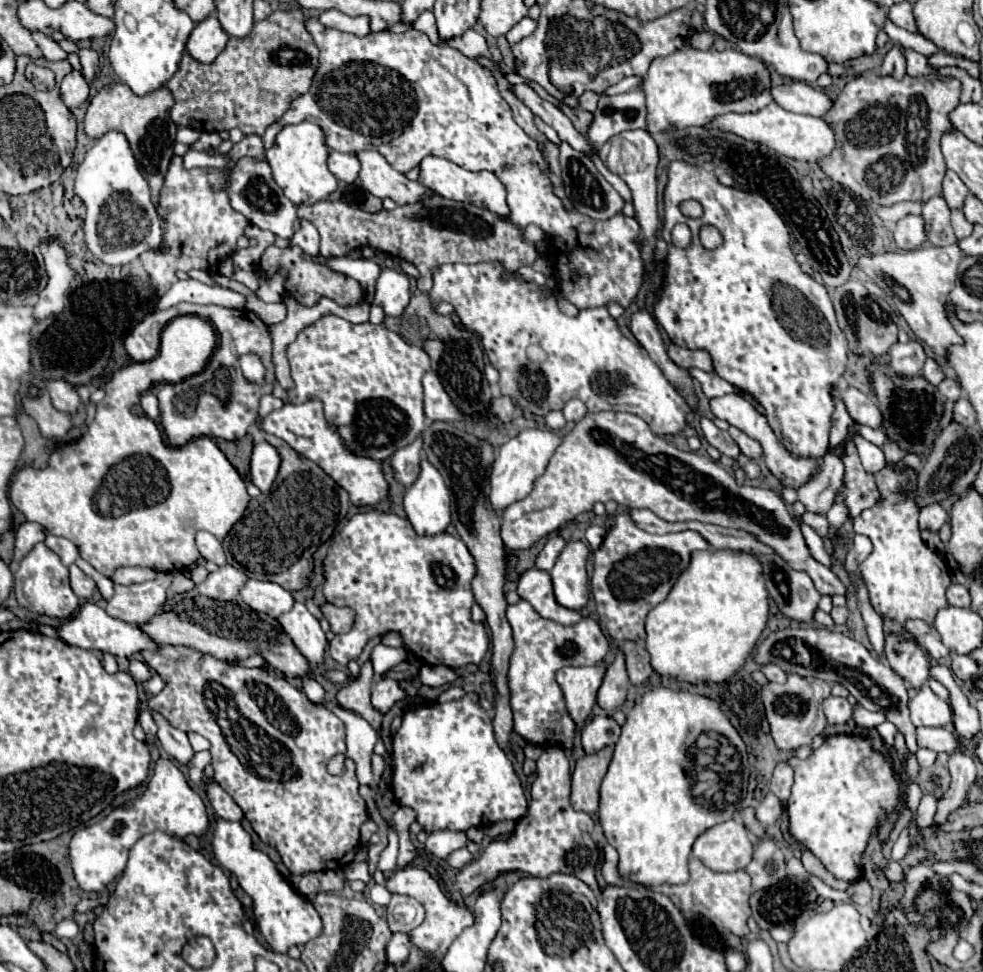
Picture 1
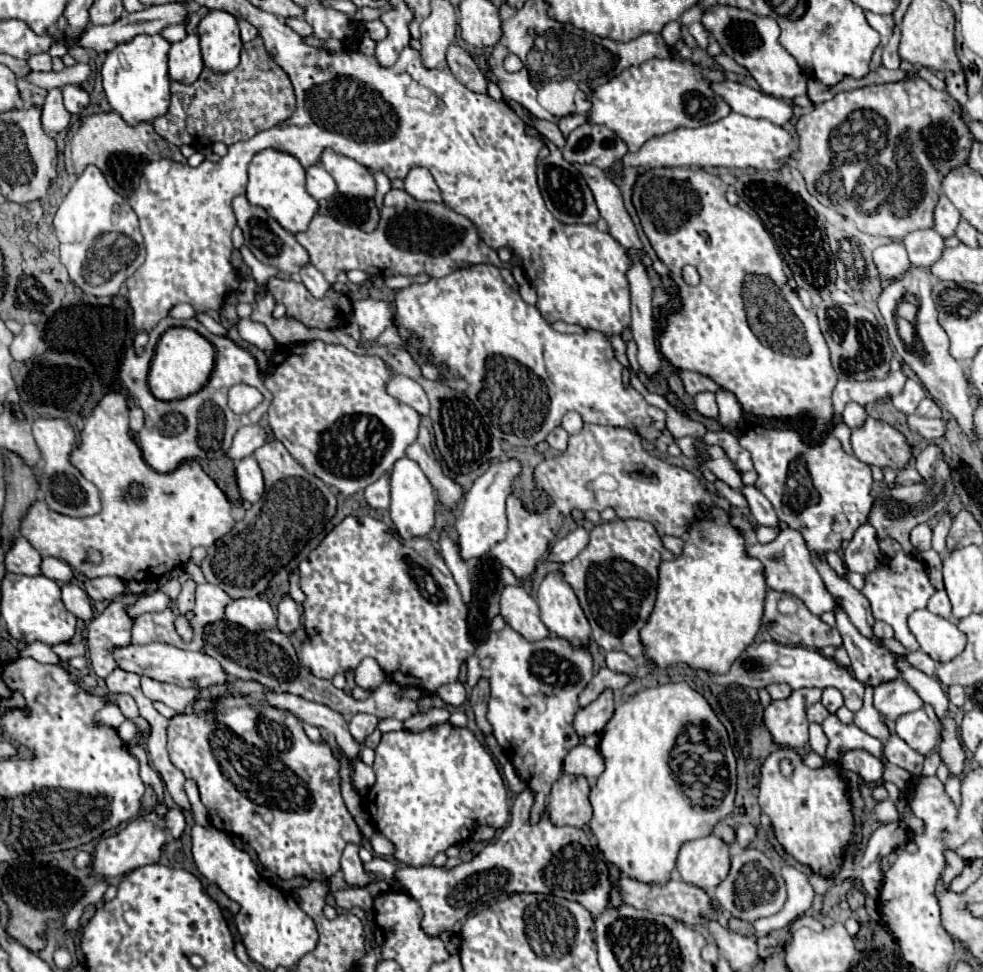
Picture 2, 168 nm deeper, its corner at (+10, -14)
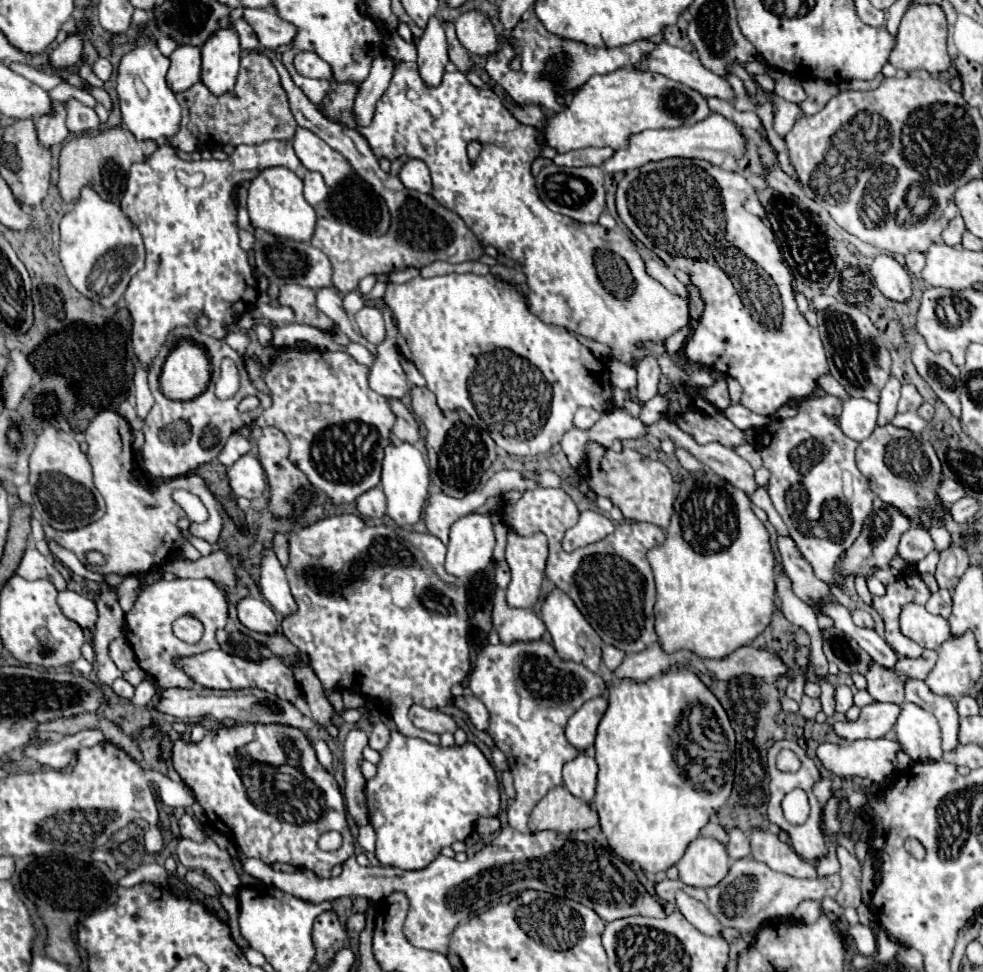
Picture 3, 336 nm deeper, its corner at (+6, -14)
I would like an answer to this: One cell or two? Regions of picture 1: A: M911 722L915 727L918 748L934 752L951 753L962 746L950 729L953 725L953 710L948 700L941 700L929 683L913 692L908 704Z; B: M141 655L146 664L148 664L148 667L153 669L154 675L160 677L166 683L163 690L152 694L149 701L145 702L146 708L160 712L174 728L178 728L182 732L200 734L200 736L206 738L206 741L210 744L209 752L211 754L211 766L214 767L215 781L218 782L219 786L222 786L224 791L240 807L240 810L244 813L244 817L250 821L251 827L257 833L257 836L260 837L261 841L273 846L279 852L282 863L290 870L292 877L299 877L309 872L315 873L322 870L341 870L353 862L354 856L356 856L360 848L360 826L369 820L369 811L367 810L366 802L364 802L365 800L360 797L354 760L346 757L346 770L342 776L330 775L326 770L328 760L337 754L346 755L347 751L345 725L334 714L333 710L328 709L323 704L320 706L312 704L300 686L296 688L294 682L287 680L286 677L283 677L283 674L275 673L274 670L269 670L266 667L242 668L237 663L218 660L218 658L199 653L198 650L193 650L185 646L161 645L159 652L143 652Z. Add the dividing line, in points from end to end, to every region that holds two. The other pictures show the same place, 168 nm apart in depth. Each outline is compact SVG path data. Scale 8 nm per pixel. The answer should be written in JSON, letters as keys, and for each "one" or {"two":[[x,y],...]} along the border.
{"A":{"two":[[915,727],[926,725],[949,728]]},"B":"one"}

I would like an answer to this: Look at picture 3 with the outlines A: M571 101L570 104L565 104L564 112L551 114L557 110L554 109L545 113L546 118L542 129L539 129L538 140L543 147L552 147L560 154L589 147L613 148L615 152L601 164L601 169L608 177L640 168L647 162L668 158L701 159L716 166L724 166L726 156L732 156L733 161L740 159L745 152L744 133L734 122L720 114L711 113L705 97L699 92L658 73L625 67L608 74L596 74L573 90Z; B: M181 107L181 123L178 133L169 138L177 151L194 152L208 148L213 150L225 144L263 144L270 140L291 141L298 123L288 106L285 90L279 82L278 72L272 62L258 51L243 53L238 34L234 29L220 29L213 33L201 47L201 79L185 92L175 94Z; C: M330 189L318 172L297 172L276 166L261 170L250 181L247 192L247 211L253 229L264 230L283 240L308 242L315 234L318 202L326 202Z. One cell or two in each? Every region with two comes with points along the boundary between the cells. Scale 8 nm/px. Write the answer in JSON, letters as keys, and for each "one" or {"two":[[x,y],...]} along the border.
{"A":{"two":[[710,112],[691,125],[646,128],[632,133],[627,138],[625,146],[615,151]]},"B":{"two":[[243,53],[240,56],[235,84],[228,91],[215,95],[200,82]]},"C":{"two":[[300,172],[303,197],[316,208]]}}

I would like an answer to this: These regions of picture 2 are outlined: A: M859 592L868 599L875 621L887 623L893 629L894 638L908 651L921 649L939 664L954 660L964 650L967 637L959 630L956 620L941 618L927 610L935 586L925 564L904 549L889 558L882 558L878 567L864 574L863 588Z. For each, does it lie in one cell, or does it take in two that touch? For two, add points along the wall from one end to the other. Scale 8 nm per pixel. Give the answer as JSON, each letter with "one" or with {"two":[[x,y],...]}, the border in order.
{"A":{"two":[[926,609],[916,609],[907,618],[909,630],[920,648]]}}

